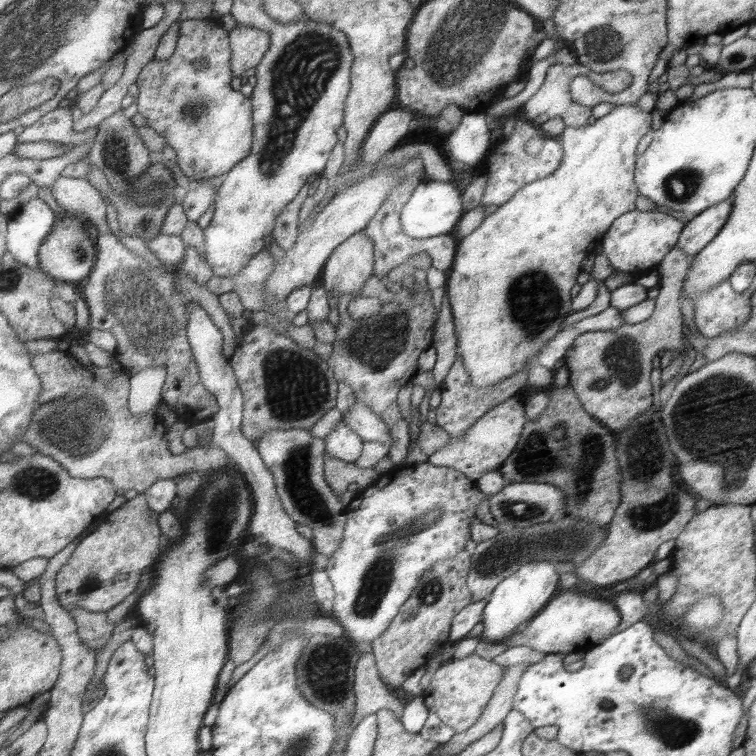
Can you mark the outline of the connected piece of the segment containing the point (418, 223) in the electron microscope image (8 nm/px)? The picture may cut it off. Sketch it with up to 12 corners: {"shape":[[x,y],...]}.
{"shape":[[423,182],[401,222],[417,240],[455,234],[465,216],[453,182]]}

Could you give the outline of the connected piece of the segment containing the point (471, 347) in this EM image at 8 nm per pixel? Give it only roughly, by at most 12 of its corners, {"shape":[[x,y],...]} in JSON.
{"shape":[[635,104],[459,240],[447,276],[477,390],[565,326],[581,260],[635,210]]}

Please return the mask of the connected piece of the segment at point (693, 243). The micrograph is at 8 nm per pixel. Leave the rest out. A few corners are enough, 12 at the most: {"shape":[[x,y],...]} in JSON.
{"shape":[[733,196],[689,218],[677,246],[697,256],[723,228]]}

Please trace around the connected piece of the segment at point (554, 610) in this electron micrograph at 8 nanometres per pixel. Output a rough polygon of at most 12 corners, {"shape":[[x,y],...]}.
{"shape":[[557,594],[501,644],[585,654],[623,628],[609,598]]}

